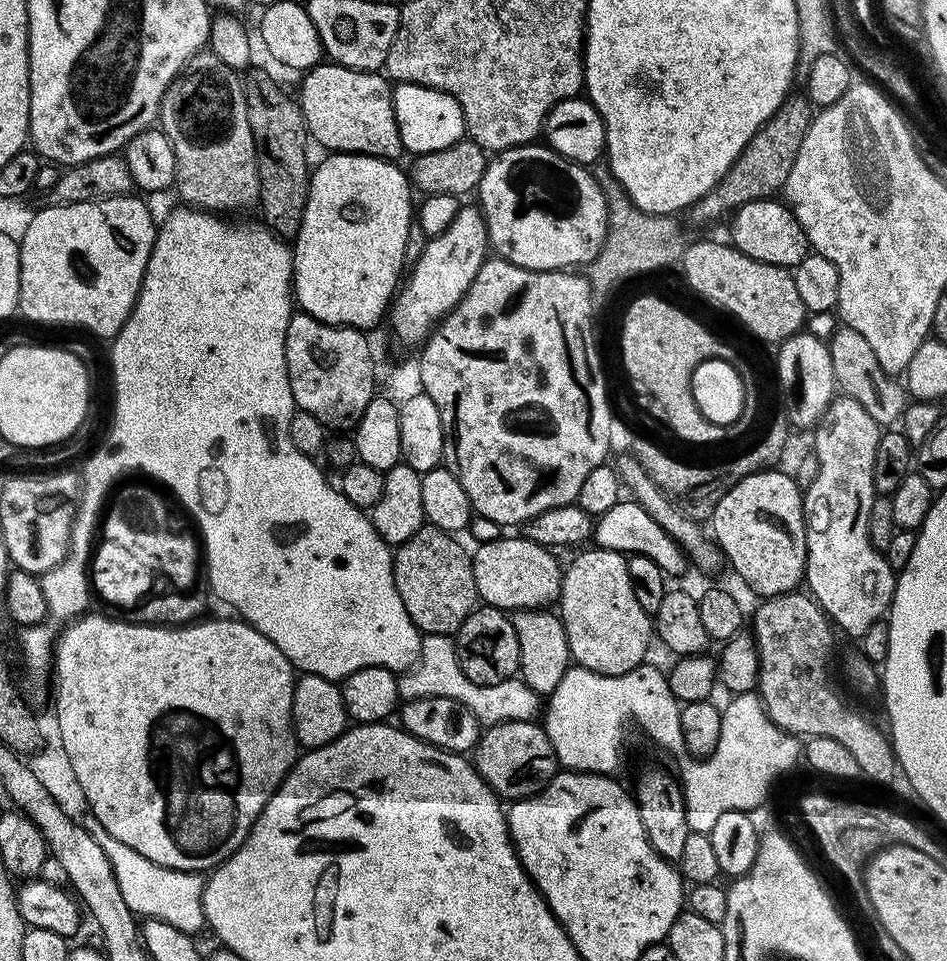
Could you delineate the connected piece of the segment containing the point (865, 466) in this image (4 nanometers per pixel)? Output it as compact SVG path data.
M840 394L830 402L830 406L816 423L816 448L818 458L818 478L803 493L804 529L808 557L804 567L803 583L812 599L820 603L820 609L828 615L837 629L848 636L862 638L874 622L885 619L892 607L892 596L896 593L897 573L893 572L883 551L872 544L870 538L870 510L877 498L874 486L874 454L878 450L881 425L877 424L854 398Z

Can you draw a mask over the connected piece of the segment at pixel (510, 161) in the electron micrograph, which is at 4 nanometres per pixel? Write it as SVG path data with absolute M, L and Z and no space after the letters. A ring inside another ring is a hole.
M540 142L530 144L519 144L517 148L508 148L506 151L493 155L488 161L488 168L482 174L482 182L478 189L478 207L484 216L486 230L488 231L488 243L491 251L501 260L508 260L512 264L517 264L523 268L528 268L532 272L555 272L557 270L572 270L575 264L591 265L598 256L608 232L608 208L607 198L603 190L599 188L598 182L591 176L589 169L583 164L575 164L572 160L567 160L564 156L559 156L555 150L545 146Z

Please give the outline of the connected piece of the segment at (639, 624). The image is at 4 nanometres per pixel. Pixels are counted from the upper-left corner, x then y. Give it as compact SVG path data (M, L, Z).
M595 546L585 547L573 556L560 578L558 601L558 615L564 623L572 660L603 676L626 674L645 663L643 652L654 640L651 631L644 632L646 614L634 598L628 556Z

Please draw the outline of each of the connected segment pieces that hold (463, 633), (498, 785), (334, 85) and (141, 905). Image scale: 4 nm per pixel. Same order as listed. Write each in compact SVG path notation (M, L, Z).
M487 606L477 607L455 632L454 643L458 666L462 666L462 674L466 674L470 682L501 684L519 673L518 634L512 625L512 616L507 611Z
M511 720L485 727L474 752L474 763L481 778L508 802L537 796L558 771L554 746L536 720Z
M321 62L315 68L307 69L303 73L304 81L300 84L298 103L304 121L308 123L309 137L328 148L324 150L332 154L351 152L357 156L379 156L381 160L395 161L396 155L404 152L404 143L398 134L398 122L394 118L393 85L380 75L379 71L359 72L331 62Z
M90 814L83 817L82 823L84 829L110 860L123 901L126 902L133 915L166 921L191 936L197 935L196 932L205 927L202 898L206 882L199 873L174 871L173 868L158 866L157 863L150 862L136 850L131 850L130 846L126 846L124 842L119 842Z

